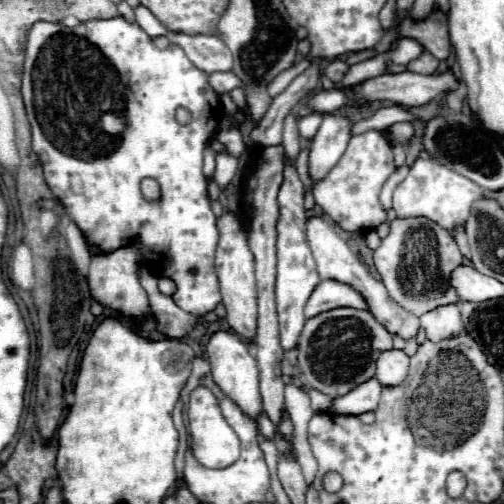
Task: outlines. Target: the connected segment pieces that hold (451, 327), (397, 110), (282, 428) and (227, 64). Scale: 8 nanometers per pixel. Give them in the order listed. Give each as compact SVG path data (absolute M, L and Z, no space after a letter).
M445 304L425 312L421 318L421 326L427 332L429 340L443 340L445 336L455 336L463 330L463 320L459 312L459 304Z
M383 106L369 120L355 122L353 124L353 134L365 132L365 128L387 130L389 126L393 126L397 122L413 122L413 120L417 120L417 116L413 112L409 112L407 108L401 108L401 106Z
M283 410L281 422L277 426L277 432L283 436L283 440L287 440L287 442L293 444L293 422L291 422L291 416L287 414L287 410Z
M167 32L171 44L177 44L185 50L187 58L205 72L229 72L233 68L233 54L225 44L221 44L219 36L213 34L183 34L183 32Z

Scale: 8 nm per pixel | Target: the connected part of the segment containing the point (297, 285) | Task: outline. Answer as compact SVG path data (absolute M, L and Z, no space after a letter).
M287 164L285 168L285 184L281 186L279 196L279 208L281 218L277 222L277 284L275 284L275 296L277 296L277 314L279 314L279 340L283 350L293 350L297 346L299 334L305 326L305 314L303 308L311 296L311 292L321 282L315 260L311 256L311 250L305 240L305 188L301 180L297 178L295 166Z

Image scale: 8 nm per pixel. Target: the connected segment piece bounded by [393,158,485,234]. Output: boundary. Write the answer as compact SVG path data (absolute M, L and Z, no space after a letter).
M417 158L411 166L409 176L395 188L393 194L393 208L397 210L397 216L427 216L429 220L441 224L443 228L449 228L449 232L455 232L457 224L463 224L469 218L471 204L485 196L485 190L477 184L473 184L469 178L453 172L451 168L427 160Z

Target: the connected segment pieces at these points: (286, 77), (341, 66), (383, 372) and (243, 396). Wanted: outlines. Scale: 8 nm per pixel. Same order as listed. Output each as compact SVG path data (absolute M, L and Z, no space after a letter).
M303 58L299 64L295 64L295 66L291 66L289 70L285 70L285 72L281 72L269 86L267 86L267 90L269 90L269 96L271 98L275 98L277 94L281 94L287 86L289 86L289 82L295 78L295 76L299 76L301 72L305 72L307 68L311 66L311 60L309 58Z
M333 60L333 62L329 62L327 66L325 66L325 76L329 76L333 82L339 82L343 76L345 76L345 72L349 70L349 64L347 62L343 62L343 60Z
M385 350L377 358L377 380L383 386L403 384L409 368L409 356L403 350Z
M219 330L215 332L209 342L207 342L207 358L211 362L211 372L213 372L213 380L215 384L231 398L235 400L243 412L247 412L249 416L257 418L259 412L263 410L261 406L261 394L259 394L259 368L255 358L249 354L247 344L233 332L225 332Z

